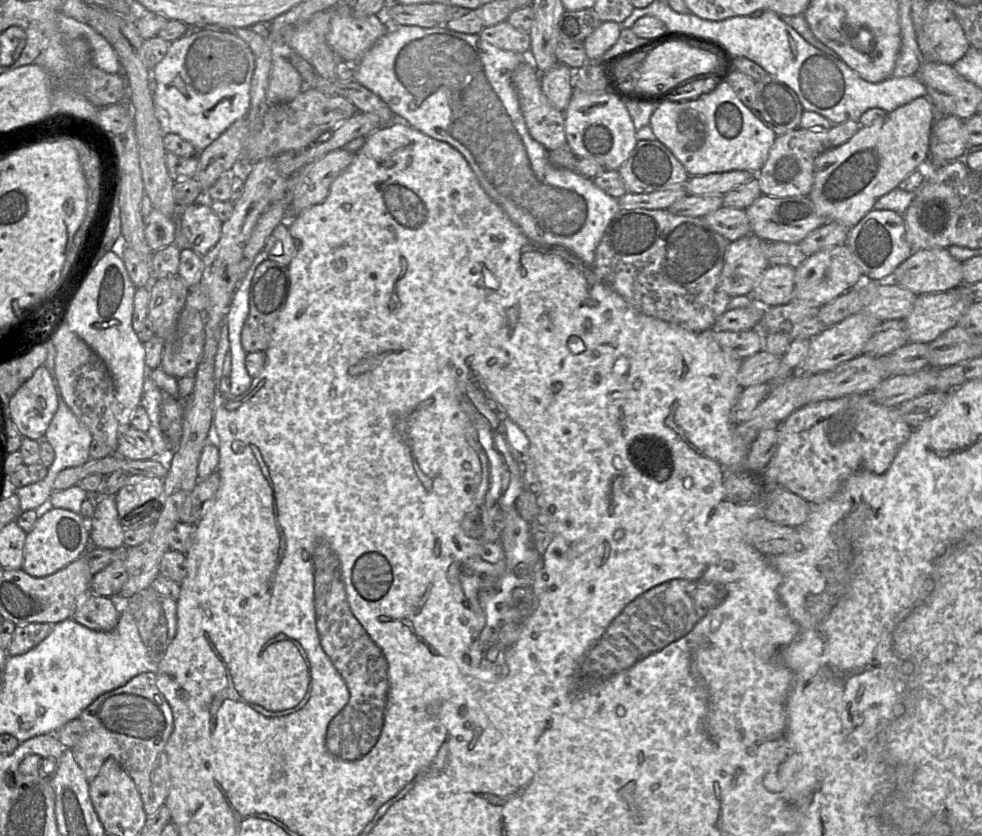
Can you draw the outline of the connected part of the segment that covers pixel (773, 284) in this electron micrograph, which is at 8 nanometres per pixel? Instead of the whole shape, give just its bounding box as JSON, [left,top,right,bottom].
[751,265,795,308]

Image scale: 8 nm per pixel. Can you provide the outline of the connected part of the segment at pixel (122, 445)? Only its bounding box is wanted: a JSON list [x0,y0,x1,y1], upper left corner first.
[116,424,157,460]

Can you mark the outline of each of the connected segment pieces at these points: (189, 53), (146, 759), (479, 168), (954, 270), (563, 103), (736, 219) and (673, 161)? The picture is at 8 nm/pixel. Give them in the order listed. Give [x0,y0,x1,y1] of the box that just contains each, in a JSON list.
[[152,30,255,152],[71,673,174,816],[354,25,620,266],[887,248,963,295],[540,63,574,112],[703,206,751,242],[617,139,690,193]]

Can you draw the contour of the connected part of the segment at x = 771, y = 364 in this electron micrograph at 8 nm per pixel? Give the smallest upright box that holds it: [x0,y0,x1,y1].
[737,351,781,389]

